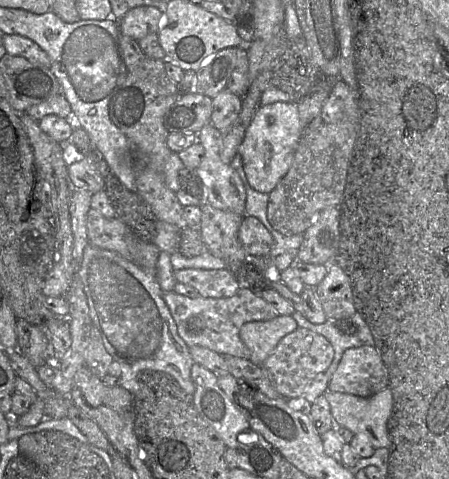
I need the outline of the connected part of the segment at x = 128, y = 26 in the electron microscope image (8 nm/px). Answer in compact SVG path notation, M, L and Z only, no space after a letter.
M153 6L130 9L119 21L120 33L137 41L150 33L158 33L163 22L163 11Z

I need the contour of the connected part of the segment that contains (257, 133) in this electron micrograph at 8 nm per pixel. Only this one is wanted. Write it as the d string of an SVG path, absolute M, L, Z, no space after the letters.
M296 102L259 106L238 147L245 175L254 190L268 194L277 186L291 167L303 130Z

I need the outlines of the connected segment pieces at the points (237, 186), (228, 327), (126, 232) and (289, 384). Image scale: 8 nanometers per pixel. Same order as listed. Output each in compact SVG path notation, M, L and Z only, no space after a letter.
M209 123L196 137L205 149L204 159L196 171L206 188L207 204L244 217L246 189L235 168L221 160L222 132Z
M241 287L228 298L190 298L175 291L164 293L164 300L176 324L179 336L189 346L202 346L223 356L251 359L251 352L240 338L240 329L253 321L269 321L277 316L277 310L249 287Z
M91 208L87 215L87 235L89 244L116 252L157 276L160 250L153 243L137 237L119 219L107 219Z
M298 327L279 341L271 355L263 362L262 368L284 399L298 399L319 374L325 373L333 358L334 349L324 336Z

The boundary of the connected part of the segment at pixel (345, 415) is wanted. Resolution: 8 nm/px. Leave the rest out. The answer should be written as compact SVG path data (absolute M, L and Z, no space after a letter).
M386 388L371 397L326 391L324 396L330 406L336 426L363 436L373 448L389 448L387 420L391 415L393 397Z

